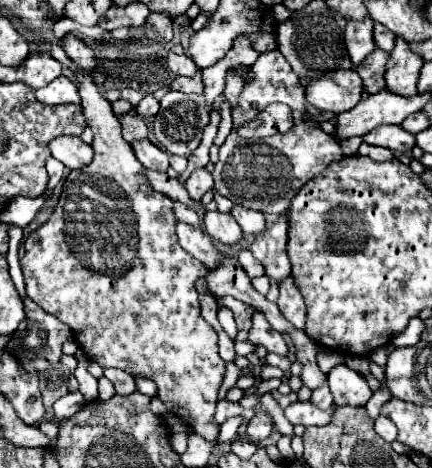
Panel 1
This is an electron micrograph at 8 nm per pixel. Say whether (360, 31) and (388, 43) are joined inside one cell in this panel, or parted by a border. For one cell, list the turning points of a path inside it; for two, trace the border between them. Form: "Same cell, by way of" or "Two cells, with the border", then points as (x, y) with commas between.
Two cells, with the border (374, 22), (373, 38), (376, 44), (376, 48)

